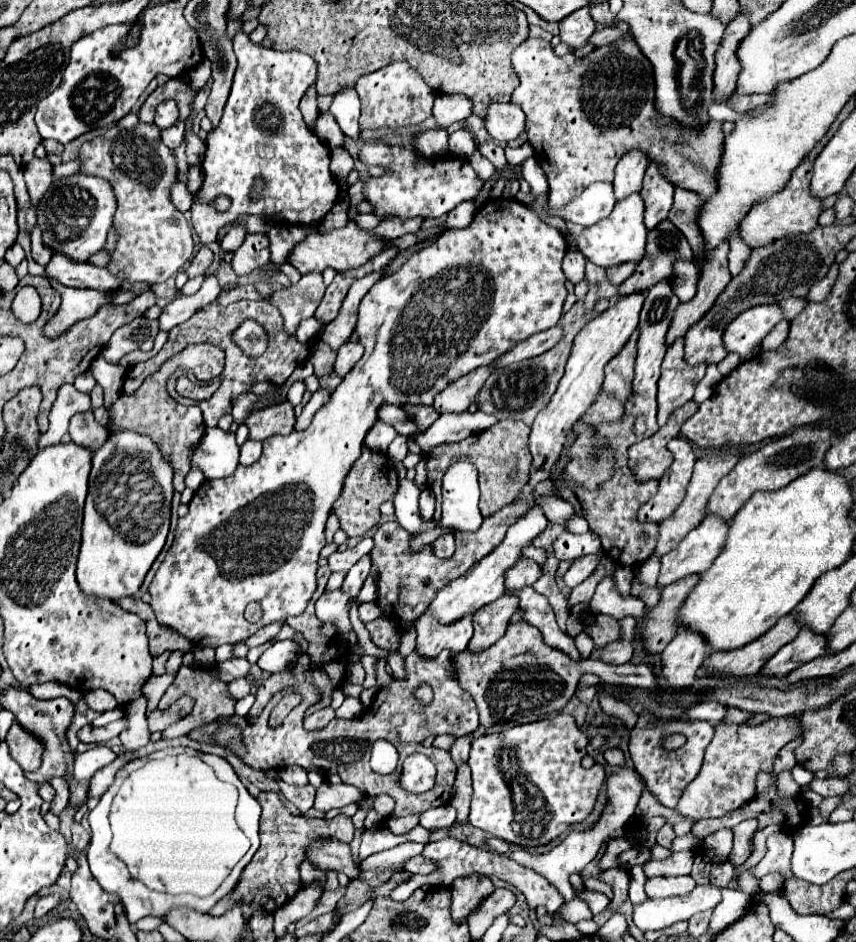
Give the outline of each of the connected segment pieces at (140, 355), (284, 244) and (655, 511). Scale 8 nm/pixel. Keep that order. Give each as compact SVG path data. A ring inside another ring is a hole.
M155 346L152 350L144 352L141 350L132 351L122 357L118 364L126 366L127 368L140 361L146 361L159 352L159 347Z
M273 225L269 235L271 241L271 261L281 265L287 261L291 249L307 237L311 227L291 227L291 225Z
M675 437L669 441L669 451L673 453L673 463L659 479L659 491L645 505L641 505L637 513L639 521L643 523L659 523L667 519L685 497L685 489L695 465L693 447L683 437Z

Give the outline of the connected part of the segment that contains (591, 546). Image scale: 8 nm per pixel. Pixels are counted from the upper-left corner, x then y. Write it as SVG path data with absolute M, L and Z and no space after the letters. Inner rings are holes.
M563 531L555 541L553 541L553 555L557 557L557 561L565 561L565 559L575 559L581 555L589 555L589 553L599 553L601 549L601 541L595 533L585 533L585 535L573 535Z

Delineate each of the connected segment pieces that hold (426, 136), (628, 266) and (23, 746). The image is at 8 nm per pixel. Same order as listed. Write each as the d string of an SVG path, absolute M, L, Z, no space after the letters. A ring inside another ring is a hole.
M429 129L415 135L413 145L417 151L421 151L425 157L437 157L447 153L447 131L445 129Z
M623 263L623 265L617 265L617 267L611 267L611 269L607 269L607 277L611 279L611 283L613 285L621 285L627 277L631 277L633 275L633 271L635 271L635 263Z
M13 723L6 735L11 757L21 765L21 769L39 769L41 765L41 743L27 733L19 723Z

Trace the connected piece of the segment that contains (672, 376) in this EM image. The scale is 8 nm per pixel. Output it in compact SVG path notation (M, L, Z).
M677 339L661 365L661 379L657 391L657 425L663 427L673 409L693 399L695 385L703 379L705 365L691 367L683 359L683 339Z

